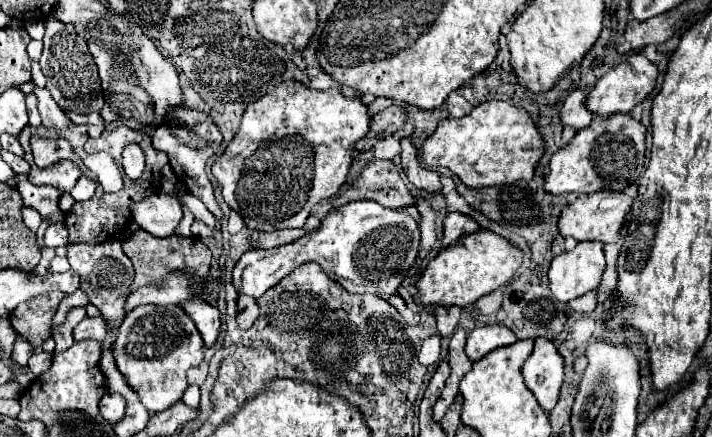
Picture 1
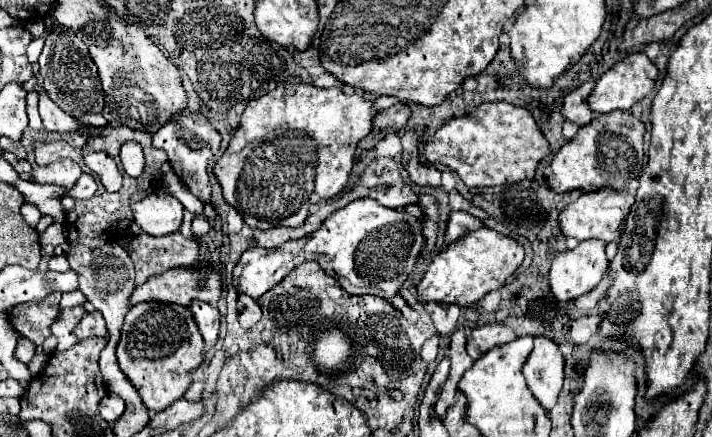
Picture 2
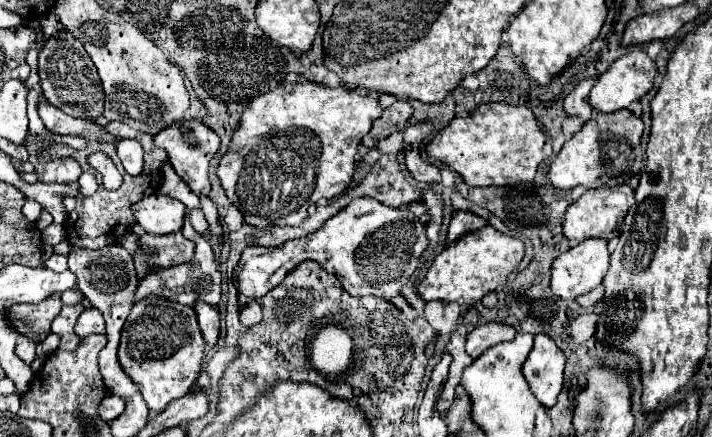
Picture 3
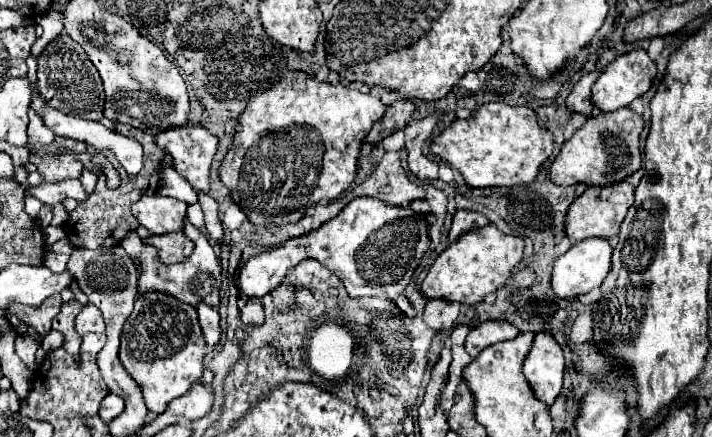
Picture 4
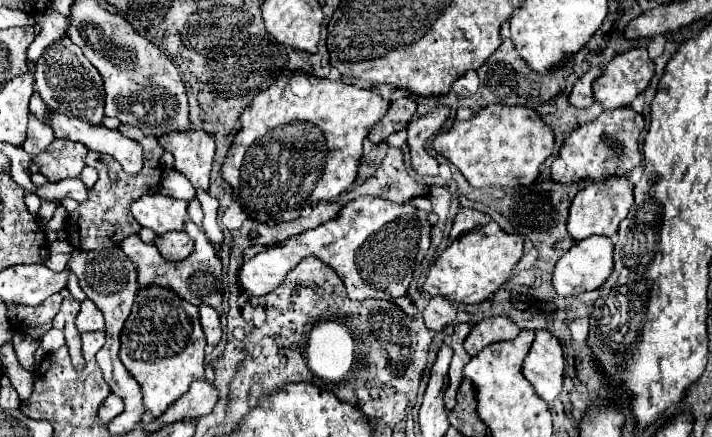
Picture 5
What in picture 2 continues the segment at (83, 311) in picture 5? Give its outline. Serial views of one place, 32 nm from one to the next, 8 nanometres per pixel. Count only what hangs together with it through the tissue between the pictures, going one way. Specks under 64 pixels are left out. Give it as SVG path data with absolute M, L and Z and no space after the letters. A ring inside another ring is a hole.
M86 312L82 316L82 320L78 322L78 326L74 328L74 334L78 340L84 340L84 338L90 338L90 336L106 336L106 324L104 324L104 318L100 312Z

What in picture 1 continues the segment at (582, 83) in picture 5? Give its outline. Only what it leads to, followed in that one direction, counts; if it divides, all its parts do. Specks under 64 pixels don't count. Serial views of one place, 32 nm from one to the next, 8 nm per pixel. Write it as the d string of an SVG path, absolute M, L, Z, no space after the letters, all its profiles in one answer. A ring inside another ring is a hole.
M580 88L580 90L574 90L562 104L562 110L560 110L560 116L562 116L562 122L580 130L580 128L586 128L592 120L592 112L586 108L586 96L588 96L588 90L590 88Z

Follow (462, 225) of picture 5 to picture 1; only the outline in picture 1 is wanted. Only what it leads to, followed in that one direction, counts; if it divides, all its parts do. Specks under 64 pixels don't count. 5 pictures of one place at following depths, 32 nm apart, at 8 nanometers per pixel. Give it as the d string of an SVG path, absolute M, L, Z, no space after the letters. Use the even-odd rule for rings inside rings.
M450 212L446 218L444 218L444 238L442 238L442 244L448 246L452 244L454 240L458 240L460 236L466 236L466 234L472 234L476 232L480 226L474 218L466 216L466 214L460 214L460 212Z

